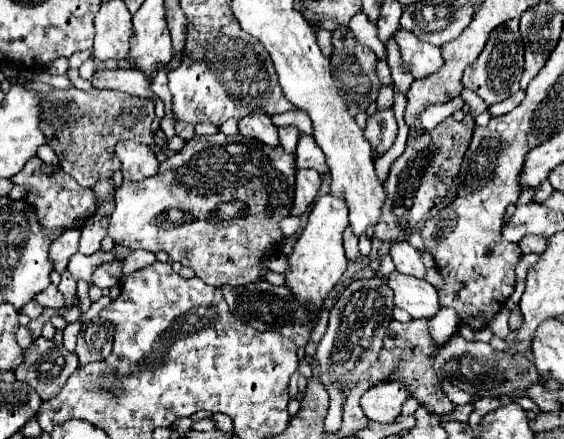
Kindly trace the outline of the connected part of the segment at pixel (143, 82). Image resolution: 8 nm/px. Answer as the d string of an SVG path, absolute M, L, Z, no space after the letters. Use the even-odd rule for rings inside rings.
M104 69L104 71L98 71L98 73L94 73L92 85L98 89L124 91L124 93L144 97L144 99L150 99L152 103L156 103L156 95L152 91L150 79L138 69L116 69L116 71Z

